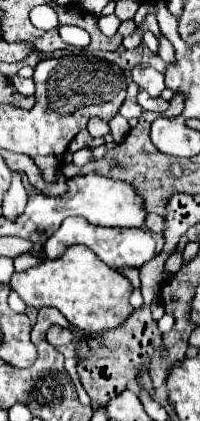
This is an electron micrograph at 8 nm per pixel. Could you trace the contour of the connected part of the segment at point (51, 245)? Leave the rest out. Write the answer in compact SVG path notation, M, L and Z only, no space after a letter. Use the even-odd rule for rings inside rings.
M68 217L58 233L54 233L54 237L48 239L48 243L44 245L44 253L46 253L46 259L58 259L64 255L64 251L72 245L86 245L90 247L106 265L114 267L114 269L120 269L120 267L134 267L134 269L140 269L144 263L148 263L150 259L154 259L156 255L156 243L154 243L154 237L150 231L142 229L142 227L132 227L132 229L118 229L118 227L96 227L96 225L90 225L88 221L84 221L82 217Z

